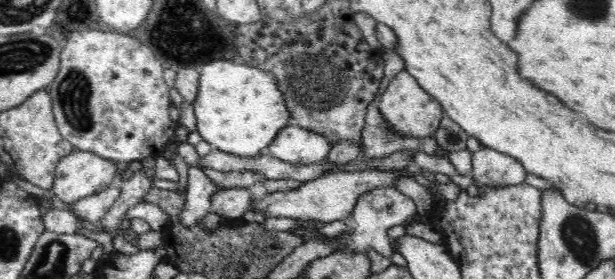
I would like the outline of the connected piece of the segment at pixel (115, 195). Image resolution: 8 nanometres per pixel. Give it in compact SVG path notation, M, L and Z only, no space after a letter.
M114 184L109 186L95 195L89 195L89 197L83 197L75 203L67 203L72 209L73 214L77 219L85 219L87 221L98 223L100 219L106 214L108 209L111 209L111 205L119 199L121 190L119 185Z

